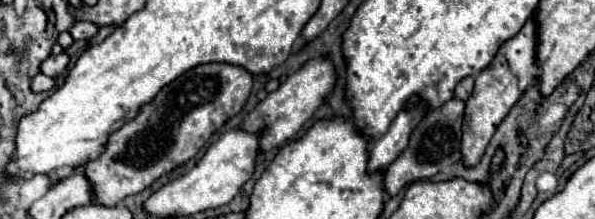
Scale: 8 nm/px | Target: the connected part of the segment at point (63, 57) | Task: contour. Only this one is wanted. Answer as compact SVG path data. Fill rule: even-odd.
M61 53L61 55L51 55L49 59L45 59L45 63L41 63L41 73L45 73L47 77L57 77L59 73L63 73L69 65L69 55Z

